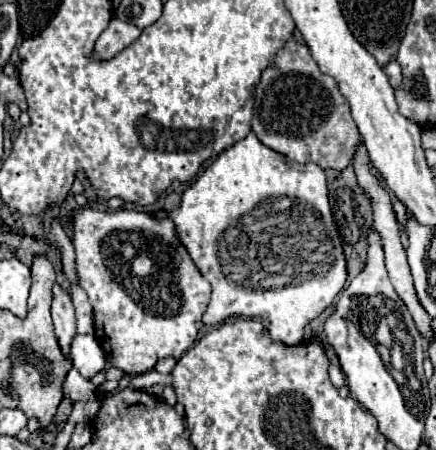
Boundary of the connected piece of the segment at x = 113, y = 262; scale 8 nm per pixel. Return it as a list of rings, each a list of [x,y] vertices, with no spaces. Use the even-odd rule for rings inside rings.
[[[77,207],[73,211],[73,247],[77,253],[79,285],[89,295],[89,303],[95,311],[95,337],[111,365],[125,373],[141,373],[153,369],[159,359],[179,359],[193,347],[203,327],[201,317],[209,305],[211,285],[195,267],[187,249],[179,243],[171,219],[155,219],[141,211],[97,211],[91,207]]]

